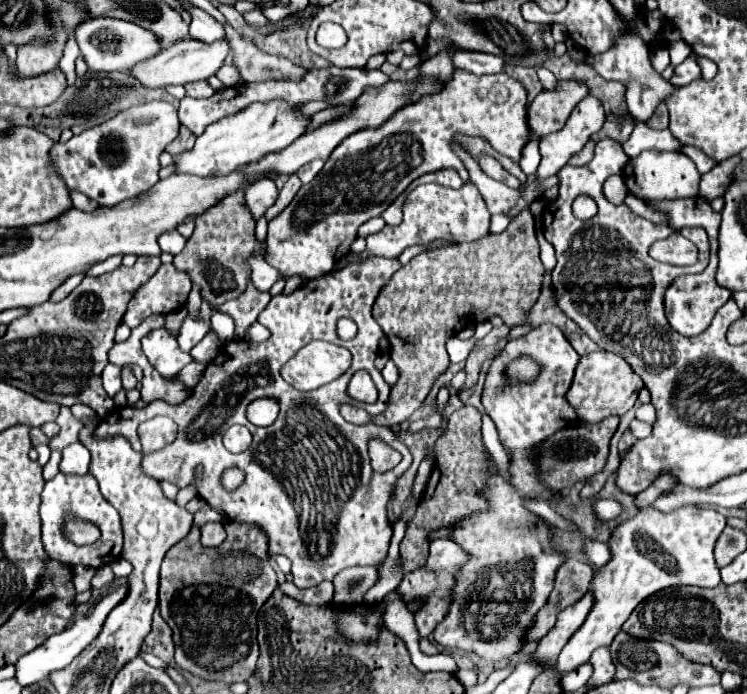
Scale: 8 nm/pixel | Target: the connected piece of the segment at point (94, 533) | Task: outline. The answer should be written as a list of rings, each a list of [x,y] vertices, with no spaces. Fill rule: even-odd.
[[[70,520],[66,524],[66,536],[76,544],[90,544],[90,542],[96,542],[100,538],[100,530],[94,524]]]

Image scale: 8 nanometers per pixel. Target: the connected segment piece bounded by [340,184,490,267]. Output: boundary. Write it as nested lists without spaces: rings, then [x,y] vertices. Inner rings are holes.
[[[424,184],[414,188],[404,202],[404,220],[398,226],[384,226],[378,234],[370,234],[366,238],[366,250],[359,254],[349,252],[340,259],[345,267],[350,263],[361,262],[363,253],[365,256],[383,256],[384,258],[398,258],[404,248],[412,244],[424,244],[436,238],[446,238],[454,242],[472,242],[488,234],[490,224],[490,212],[484,204],[484,198],[480,192],[476,192],[476,186],[464,184],[458,190],[444,188],[438,184]]]

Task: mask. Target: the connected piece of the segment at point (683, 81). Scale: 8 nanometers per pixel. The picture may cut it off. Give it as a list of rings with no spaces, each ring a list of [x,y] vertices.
[[[692,52],[682,64],[676,66],[670,82],[674,86],[686,86],[686,84],[690,84],[692,80],[698,80],[698,78],[702,78],[702,70],[700,70],[700,64],[698,64],[698,56]]]

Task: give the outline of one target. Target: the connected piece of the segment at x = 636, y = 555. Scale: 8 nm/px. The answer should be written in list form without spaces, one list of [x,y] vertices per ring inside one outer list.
[[[660,476],[650,488],[636,496],[636,504],[642,506],[638,514],[612,532],[612,560],[594,576],[592,592],[596,602],[586,622],[572,634],[572,640],[568,640],[564,652],[560,652],[560,674],[568,674],[570,670],[588,662],[598,646],[610,646],[630,612],[650,594],[668,586],[714,588],[722,582],[720,568],[714,560],[714,546],[720,532],[726,528],[726,518],[716,510],[700,510],[696,506],[680,508],[670,514],[648,508],[658,494],[670,490],[674,484],[676,480],[672,476]]]

